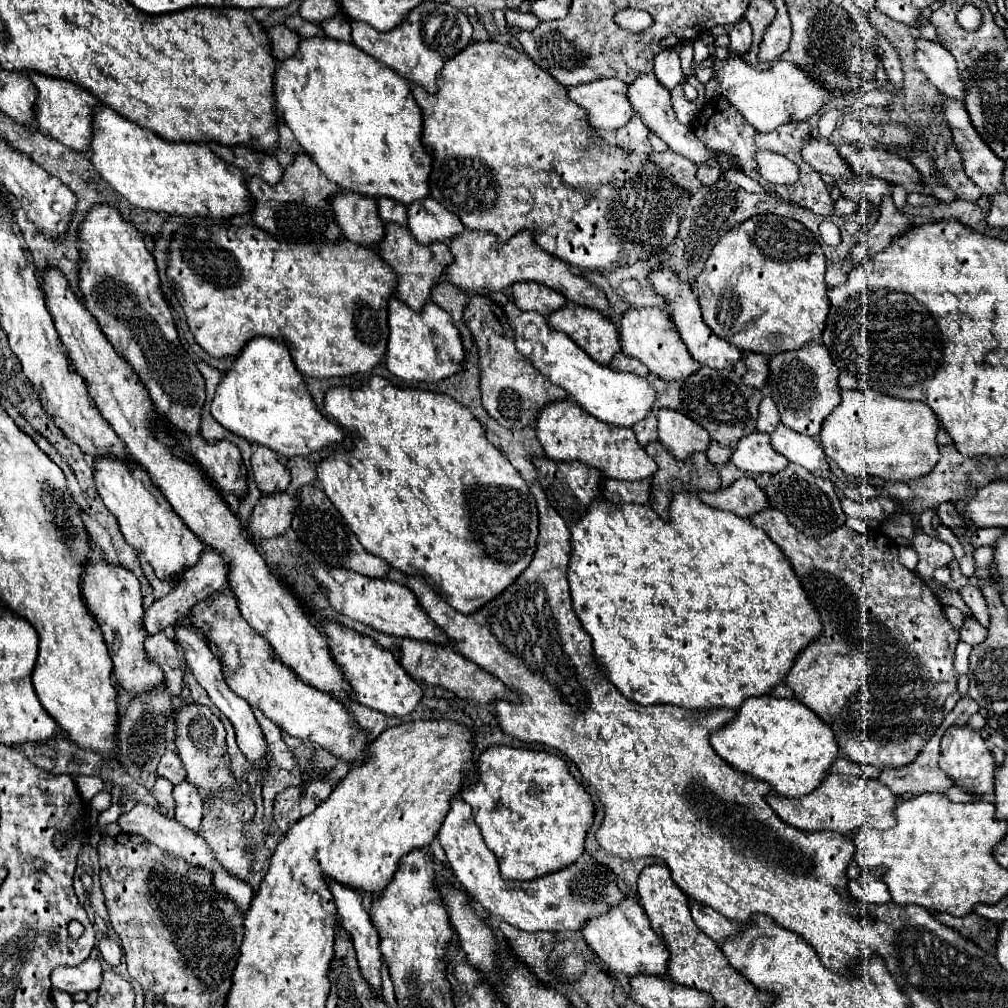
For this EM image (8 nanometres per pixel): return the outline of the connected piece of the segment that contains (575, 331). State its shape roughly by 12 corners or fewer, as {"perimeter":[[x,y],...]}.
{"perimeter":[[596,309],[548,317],[600,365],[620,351],[618,329]]}

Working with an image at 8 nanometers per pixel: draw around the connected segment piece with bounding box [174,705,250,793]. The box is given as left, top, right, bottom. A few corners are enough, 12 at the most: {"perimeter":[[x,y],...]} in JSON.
{"perimeter":[[204,705],[176,717],[176,749],[200,791],[250,785],[230,773],[226,731]]}

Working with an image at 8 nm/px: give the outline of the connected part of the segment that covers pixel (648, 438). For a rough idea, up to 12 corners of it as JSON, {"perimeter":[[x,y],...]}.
{"perimeter":[[650,413],[632,431],[640,447],[658,441],[656,415]]}

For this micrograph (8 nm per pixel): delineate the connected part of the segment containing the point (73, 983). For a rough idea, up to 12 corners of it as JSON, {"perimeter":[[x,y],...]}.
{"perimeter":[[98,959],[56,967],[52,985],[64,993],[94,991],[102,983]]}

